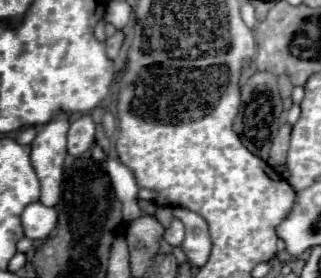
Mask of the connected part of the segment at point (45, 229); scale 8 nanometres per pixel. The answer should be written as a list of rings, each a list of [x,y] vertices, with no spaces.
[[[40,202],[28,204],[22,212],[22,226],[24,226],[24,236],[30,240],[36,238],[46,238],[52,228],[56,226],[58,214],[54,208],[48,208]]]

